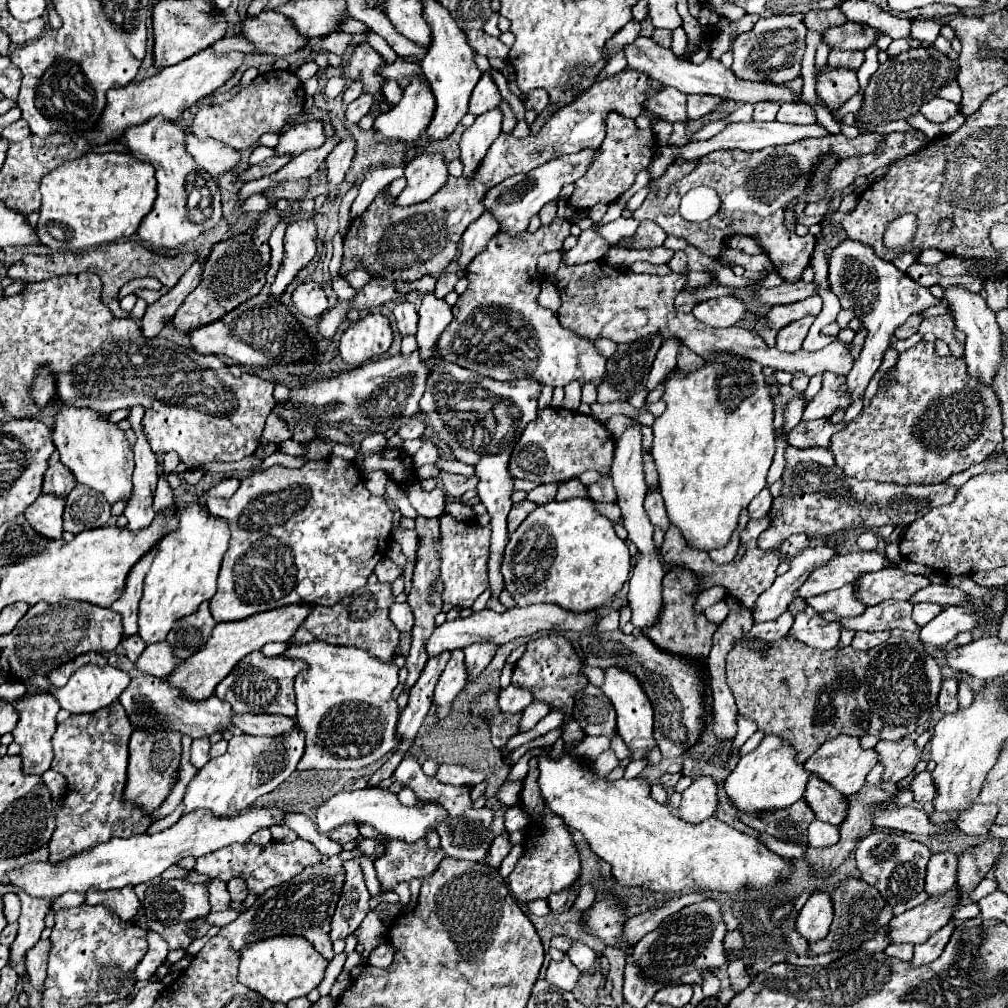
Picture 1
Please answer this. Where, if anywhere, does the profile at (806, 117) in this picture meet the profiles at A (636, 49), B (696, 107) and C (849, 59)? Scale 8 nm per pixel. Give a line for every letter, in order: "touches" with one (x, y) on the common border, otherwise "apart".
A: touches (792, 102)
B: apart
C: apart

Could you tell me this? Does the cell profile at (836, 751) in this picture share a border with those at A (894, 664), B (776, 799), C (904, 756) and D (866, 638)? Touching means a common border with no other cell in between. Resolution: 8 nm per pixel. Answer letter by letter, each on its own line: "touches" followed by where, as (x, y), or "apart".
A: touches (832, 738)
B: touches (806, 769)
C: touches (877, 754)
D: apart

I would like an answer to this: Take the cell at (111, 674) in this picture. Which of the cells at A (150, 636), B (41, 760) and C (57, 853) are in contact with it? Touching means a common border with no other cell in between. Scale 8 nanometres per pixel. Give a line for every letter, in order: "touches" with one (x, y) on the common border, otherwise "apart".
A: apart
B: touches (57, 700)
C: touches (96, 710)

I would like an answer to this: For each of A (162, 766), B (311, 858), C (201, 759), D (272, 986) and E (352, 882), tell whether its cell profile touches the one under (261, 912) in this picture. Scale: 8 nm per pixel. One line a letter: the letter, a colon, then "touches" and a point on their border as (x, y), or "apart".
A: apart
B: touches (290, 878)
C: apart
D: touches (288, 934)
E: touches (337, 901)

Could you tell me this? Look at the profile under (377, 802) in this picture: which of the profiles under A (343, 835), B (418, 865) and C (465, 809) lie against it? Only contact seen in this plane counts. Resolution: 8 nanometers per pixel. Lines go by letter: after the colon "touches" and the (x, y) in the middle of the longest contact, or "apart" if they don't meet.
A: touches (343, 825)
B: touches (388, 836)
C: touches (440, 807)

